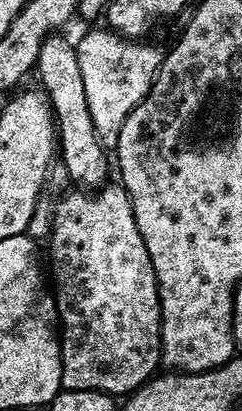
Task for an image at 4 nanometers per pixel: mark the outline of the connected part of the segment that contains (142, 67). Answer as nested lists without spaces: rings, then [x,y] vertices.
[[[111,29],[88,31],[74,46],[78,69],[82,69],[82,86],[86,89],[86,105],[90,107],[90,121],[98,133],[98,141],[105,149],[115,148],[118,133],[126,117],[145,99],[152,82],[164,64],[165,52],[151,47],[148,41],[126,39]]]

